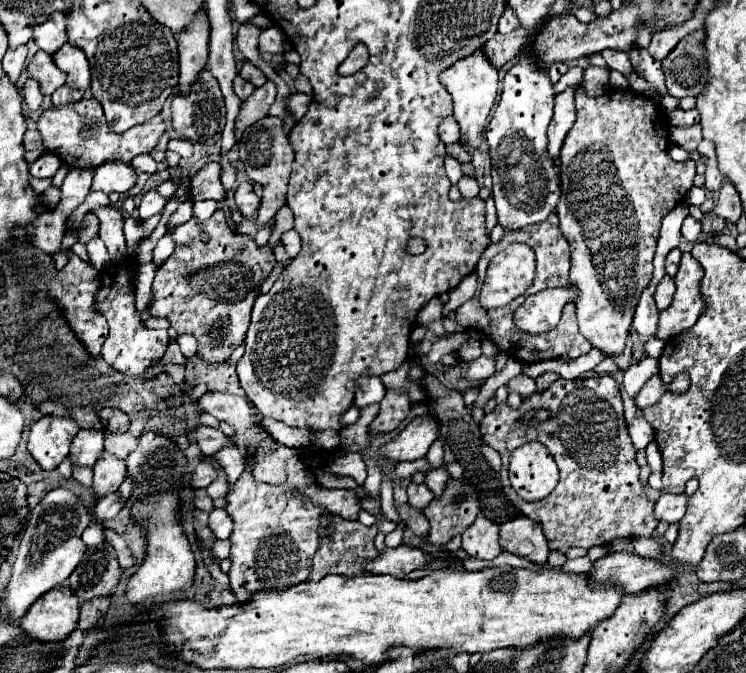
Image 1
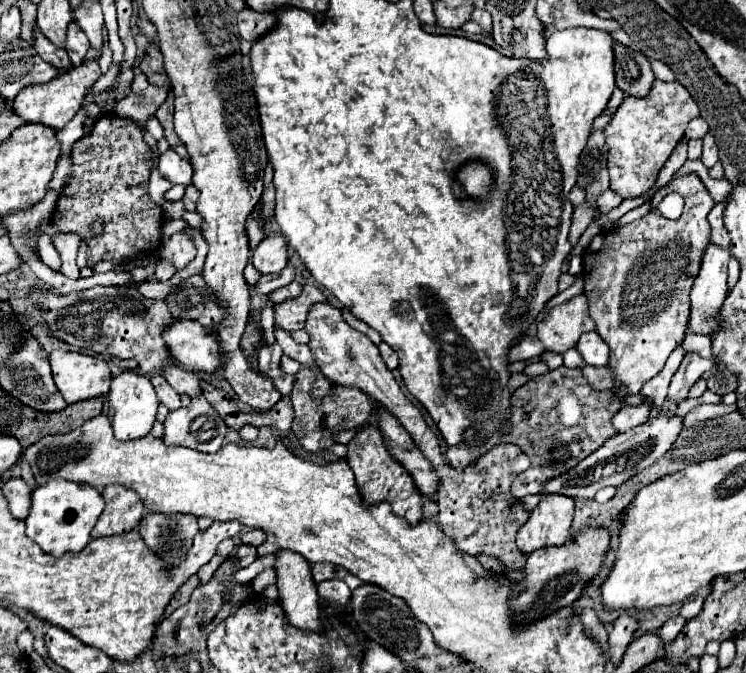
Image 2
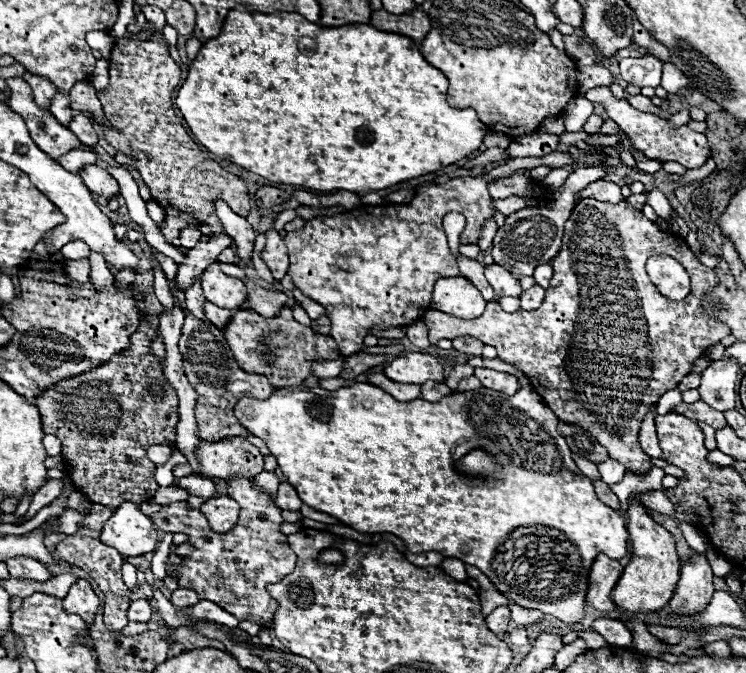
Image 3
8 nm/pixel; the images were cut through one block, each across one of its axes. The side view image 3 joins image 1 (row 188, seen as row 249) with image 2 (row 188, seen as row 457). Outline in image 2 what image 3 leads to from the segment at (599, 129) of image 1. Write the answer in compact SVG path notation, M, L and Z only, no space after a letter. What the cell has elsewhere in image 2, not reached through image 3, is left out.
M654 80L650 94L642 98L626 96L608 126L604 128L608 146L610 190L620 194L622 198L638 198L646 190L650 190L658 176L658 170L670 156L676 142L684 136L690 118L696 116L700 116L700 112L694 98L676 80Z

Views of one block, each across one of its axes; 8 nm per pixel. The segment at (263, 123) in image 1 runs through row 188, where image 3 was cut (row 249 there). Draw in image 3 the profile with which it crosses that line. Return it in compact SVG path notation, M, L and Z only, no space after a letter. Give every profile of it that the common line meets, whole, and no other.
M276 230L266 232L266 246L262 250L262 260L270 268L274 280L282 280L286 270L288 270L288 254L286 254L286 244L278 236Z

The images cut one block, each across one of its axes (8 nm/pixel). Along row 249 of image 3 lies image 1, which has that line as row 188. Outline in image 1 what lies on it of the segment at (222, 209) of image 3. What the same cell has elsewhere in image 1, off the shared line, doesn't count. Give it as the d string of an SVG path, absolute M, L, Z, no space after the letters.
M242 182L236 192L234 192L234 200L236 200L236 206L240 208L240 212L244 216L252 216L254 210L260 206L260 198L252 192L252 184L250 182Z

